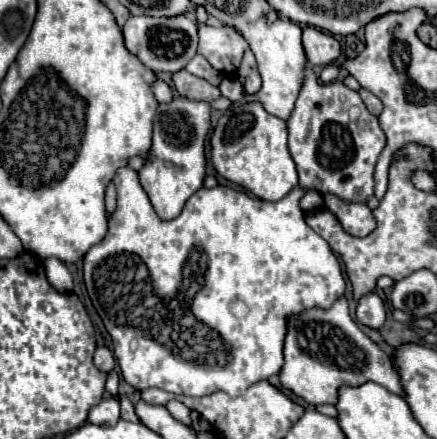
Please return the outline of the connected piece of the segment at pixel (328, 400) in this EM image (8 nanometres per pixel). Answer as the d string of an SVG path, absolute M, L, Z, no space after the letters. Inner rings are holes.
M346 298L336 300L326 310L312 308L286 320L284 364L278 376L282 388L304 398L308 404L336 404L336 392L342 384L358 386L364 382L376 382L402 396L392 360L350 318Z

